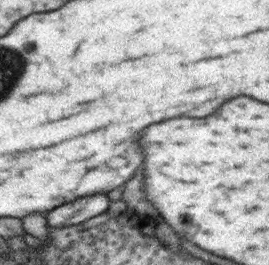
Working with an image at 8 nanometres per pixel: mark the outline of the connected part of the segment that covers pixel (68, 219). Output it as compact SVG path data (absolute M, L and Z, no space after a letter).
M95 193L58 206L44 214L44 217L49 229L67 228L83 224L99 214L106 213L111 203L107 193Z

